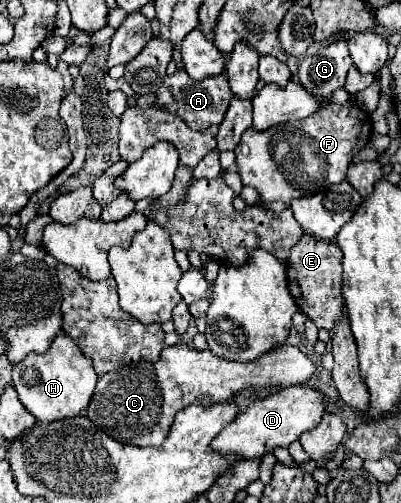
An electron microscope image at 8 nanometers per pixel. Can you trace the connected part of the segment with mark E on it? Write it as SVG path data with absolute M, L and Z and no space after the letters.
M303 235L301 241L291 249L287 259L289 289L297 307L317 325L317 329L331 331L343 317L343 295L341 295L341 249L335 241L323 241L311 235Z

